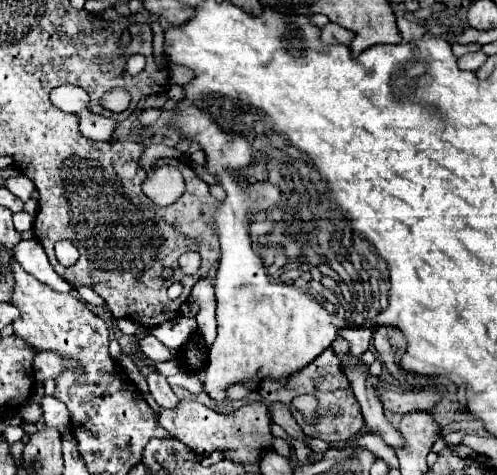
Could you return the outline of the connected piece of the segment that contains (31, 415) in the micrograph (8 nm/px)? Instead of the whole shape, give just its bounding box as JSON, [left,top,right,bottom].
[21,402,43,422]

